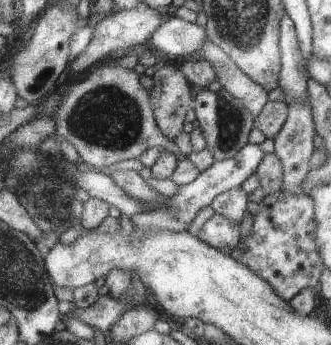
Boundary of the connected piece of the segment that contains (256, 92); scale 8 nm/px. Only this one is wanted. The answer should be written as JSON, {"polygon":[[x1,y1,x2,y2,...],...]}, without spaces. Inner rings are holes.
{"polygon":[[206,40,200,46,197,57,212,64,216,81,220,83,221,88,236,100,240,100,248,114,255,119,267,102,267,93,256,82,247,78,246,74,243,74,242,70,239,70,238,66,235,66,234,62,231,62,230,58,212,42]]}

